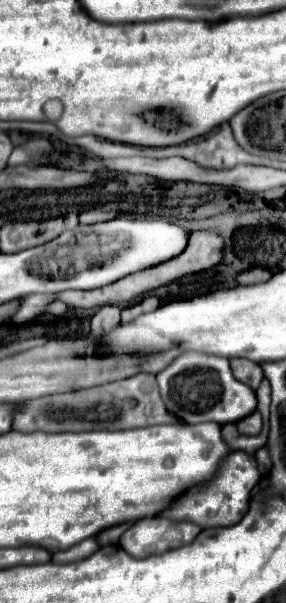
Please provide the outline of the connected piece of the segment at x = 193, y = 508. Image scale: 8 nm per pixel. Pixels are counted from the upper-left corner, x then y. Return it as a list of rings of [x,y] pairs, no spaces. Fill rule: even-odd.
[[[231,452],[231,456],[221,464],[215,478],[191,492],[185,492],[177,498],[171,508],[163,514],[171,520],[191,520],[201,528],[217,528],[217,526],[233,526],[237,524],[249,508],[251,490],[257,486],[261,474],[257,470],[255,458],[247,456],[245,452]]]

